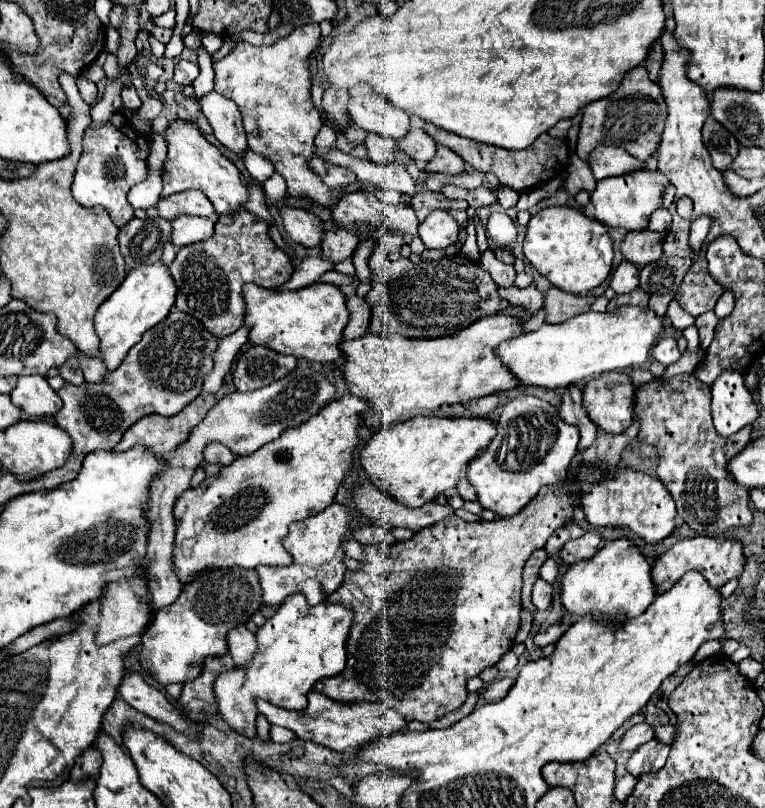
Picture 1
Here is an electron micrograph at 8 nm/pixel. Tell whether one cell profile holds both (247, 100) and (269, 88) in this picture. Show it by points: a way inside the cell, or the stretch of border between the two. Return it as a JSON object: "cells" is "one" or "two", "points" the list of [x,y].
{"cells":"one","points":[[261,95]]}

